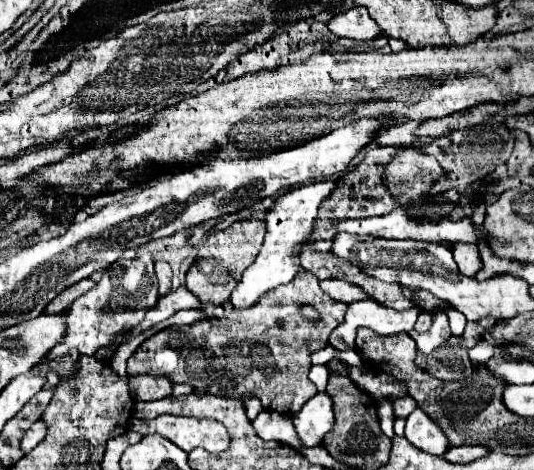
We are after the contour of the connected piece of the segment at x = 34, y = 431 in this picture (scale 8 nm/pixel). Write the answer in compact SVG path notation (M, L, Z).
M36 421L36 423L24 433L24 437L22 437L22 441L20 441L20 449L22 449L24 453L32 451L32 449L44 439L44 435L46 435L46 425L44 425L42 421Z

